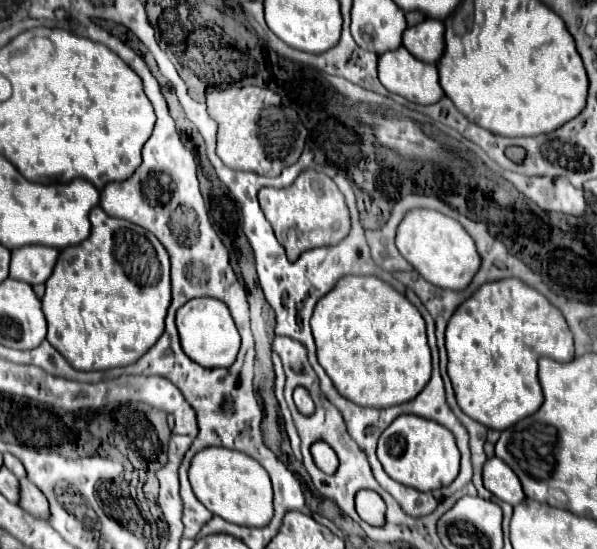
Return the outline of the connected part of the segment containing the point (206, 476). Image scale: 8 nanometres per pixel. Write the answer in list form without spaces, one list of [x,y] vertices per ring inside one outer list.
[[[205,448],[197,452],[191,460],[189,482],[197,500],[207,510],[231,524],[263,528],[273,518],[273,490],[269,474],[257,460],[243,452],[235,452],[229,448]]]

